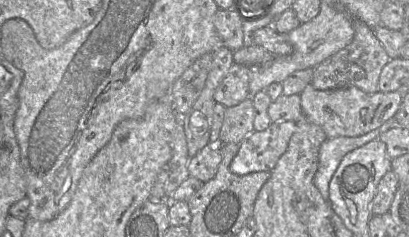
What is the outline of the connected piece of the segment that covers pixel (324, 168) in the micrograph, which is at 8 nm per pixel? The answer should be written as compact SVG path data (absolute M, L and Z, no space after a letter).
M383 124L362 136L327 138L322 143L319 151L319 163L314 177L314 184L325 200L329 201L329 184L344 156L369 143L382 126Z

